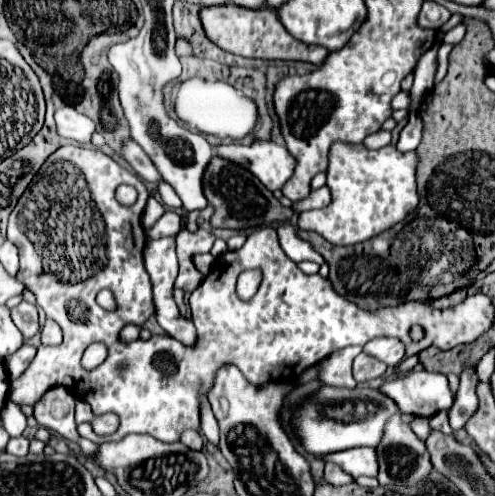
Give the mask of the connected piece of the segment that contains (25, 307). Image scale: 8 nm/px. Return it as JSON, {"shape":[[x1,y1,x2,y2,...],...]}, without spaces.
{"shape":[[21,301,17,307,11,309,13,323,17,329,23,333,25,339,31,339,39,331,39,317,37,317,37,307,29,305,27,301]]}

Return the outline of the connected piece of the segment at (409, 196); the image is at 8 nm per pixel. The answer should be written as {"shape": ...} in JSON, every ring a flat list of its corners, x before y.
{"shape":[[339,141,329,151,327,165,327,187,331,191,331,203,323,209,303,211,299,214,298,227,319,233,325,241,333,245,355,245,359,241,371,239,395,223,407,217,417,203,417,183,415,183,415,153,399,153,393,145,381,149,367,149,363,143]]}

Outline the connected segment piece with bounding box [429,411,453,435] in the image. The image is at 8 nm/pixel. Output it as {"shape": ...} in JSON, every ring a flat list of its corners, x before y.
{"shape":[[441,411,441,413,437,413,437,415,433,415,433,417,429,417,429,425,431,425,431,429,439,429,439,431,443,431,443,433,447,433,447,435,451,435,451,427,449,427,449,419,447,419,447,411]]}

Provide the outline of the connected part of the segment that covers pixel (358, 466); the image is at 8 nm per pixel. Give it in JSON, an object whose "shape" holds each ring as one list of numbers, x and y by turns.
{"shape":[[355,447,355,449,345,449,337,451,333,455,323,455,319,457,323,463,335,463,339,465,345,473,353,475,355,479,361,475,375,477,377,475,377,457,373,447]]}

